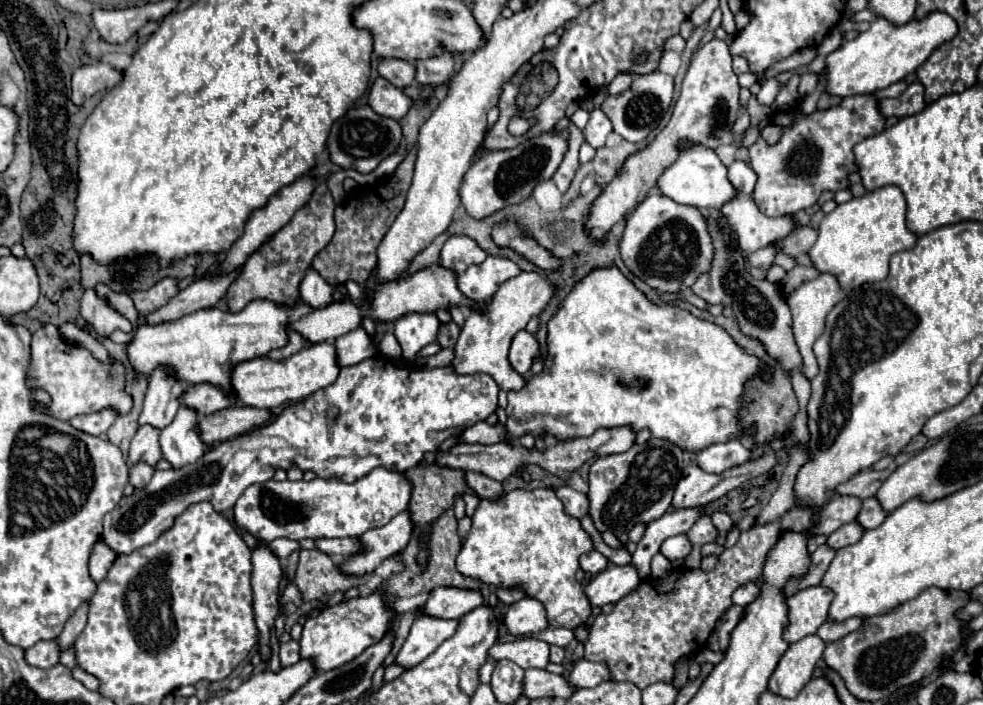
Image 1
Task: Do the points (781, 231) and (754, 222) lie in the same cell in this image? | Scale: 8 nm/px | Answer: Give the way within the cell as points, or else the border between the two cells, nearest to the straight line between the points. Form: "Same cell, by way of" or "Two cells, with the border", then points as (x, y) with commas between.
Same cell, by way of (768, 225)

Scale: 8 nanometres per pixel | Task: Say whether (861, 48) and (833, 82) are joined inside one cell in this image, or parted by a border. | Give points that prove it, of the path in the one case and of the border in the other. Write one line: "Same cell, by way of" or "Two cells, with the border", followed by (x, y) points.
Same cell, by way of (844, 64)

